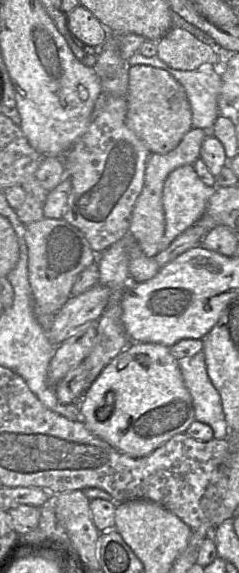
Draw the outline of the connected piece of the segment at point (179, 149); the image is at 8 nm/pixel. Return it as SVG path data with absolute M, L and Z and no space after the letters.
M191 128L175 149L165 154L152 153L147 160L143 188L133 207L128 235L148 257L154 257L159 253L158 243L165 232L165 213L162 201L165 180L176 168L192 165L200 158L201 145L208 132L200 128Z

